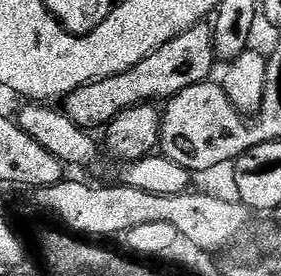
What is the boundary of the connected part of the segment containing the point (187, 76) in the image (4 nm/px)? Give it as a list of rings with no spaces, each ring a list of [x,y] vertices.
[[[198,24],[160,46],[154,54],[147,56],[127,72],[110,78],[100,78],[97,82],[89,82],[75,92],[66,94],[63,112],[82,130],[97,132],[108,126],[114,118],[136,106],[164,103],[183,92],[183,88],[210,81],[212,74],[209,73],[213,70],[213,62],[215,63],[213,27],[209,24]]]

